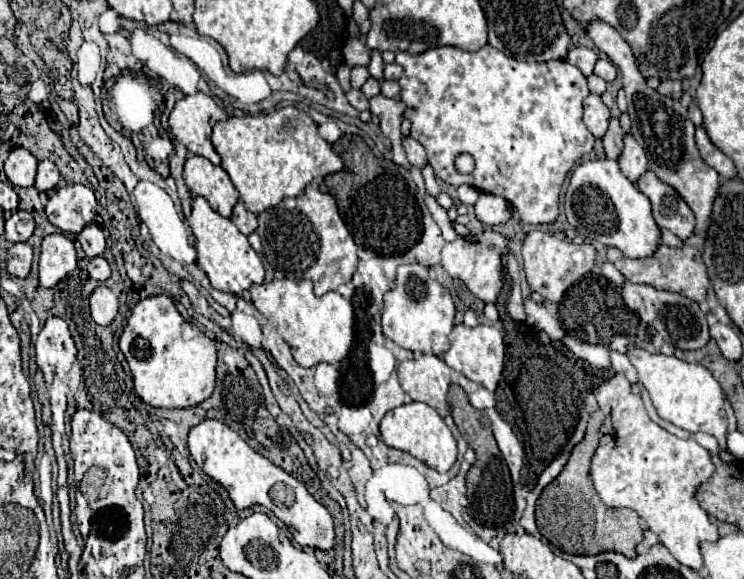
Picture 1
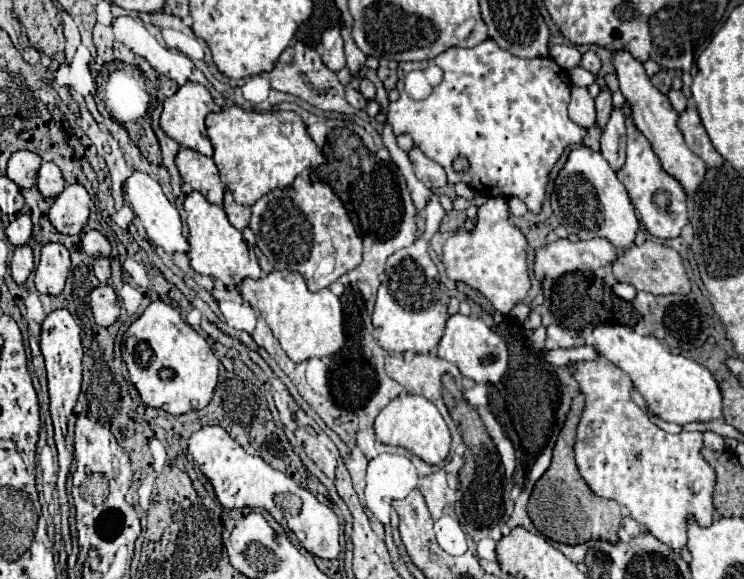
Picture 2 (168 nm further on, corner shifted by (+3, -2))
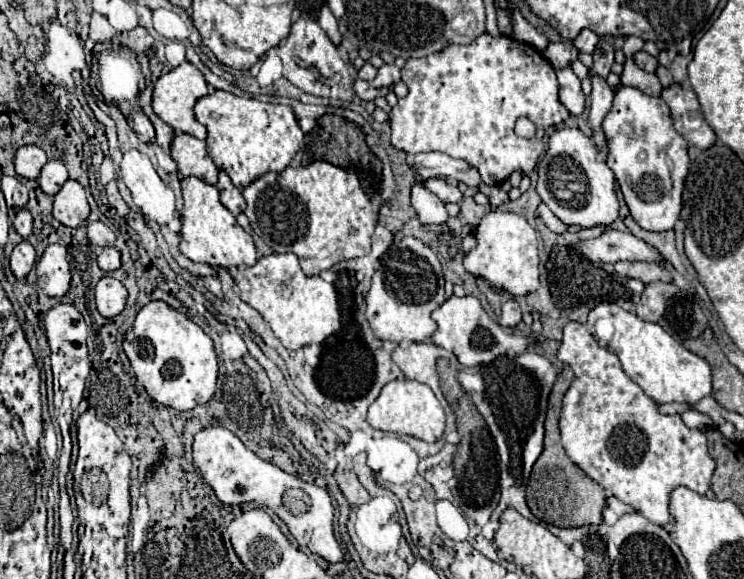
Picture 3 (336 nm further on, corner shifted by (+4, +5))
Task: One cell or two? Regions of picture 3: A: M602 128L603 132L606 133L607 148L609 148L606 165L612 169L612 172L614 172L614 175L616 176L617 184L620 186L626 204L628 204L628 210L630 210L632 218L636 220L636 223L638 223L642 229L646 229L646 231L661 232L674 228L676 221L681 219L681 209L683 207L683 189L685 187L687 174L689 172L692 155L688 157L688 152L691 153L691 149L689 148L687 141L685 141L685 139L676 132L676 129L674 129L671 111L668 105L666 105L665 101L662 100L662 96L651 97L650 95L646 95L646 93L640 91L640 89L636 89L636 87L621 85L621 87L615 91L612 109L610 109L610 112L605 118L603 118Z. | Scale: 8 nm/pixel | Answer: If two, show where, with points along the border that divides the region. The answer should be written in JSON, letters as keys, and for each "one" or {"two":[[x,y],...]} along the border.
{"A":"one"}

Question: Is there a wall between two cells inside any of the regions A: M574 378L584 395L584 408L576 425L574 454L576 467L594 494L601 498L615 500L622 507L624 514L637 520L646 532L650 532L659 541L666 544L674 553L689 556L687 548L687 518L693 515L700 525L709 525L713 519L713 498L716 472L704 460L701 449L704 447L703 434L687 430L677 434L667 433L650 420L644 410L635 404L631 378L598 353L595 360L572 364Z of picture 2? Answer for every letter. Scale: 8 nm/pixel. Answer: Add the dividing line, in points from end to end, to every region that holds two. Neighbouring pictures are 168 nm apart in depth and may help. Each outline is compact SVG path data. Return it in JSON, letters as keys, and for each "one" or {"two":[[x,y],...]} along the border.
{"A":"one"}

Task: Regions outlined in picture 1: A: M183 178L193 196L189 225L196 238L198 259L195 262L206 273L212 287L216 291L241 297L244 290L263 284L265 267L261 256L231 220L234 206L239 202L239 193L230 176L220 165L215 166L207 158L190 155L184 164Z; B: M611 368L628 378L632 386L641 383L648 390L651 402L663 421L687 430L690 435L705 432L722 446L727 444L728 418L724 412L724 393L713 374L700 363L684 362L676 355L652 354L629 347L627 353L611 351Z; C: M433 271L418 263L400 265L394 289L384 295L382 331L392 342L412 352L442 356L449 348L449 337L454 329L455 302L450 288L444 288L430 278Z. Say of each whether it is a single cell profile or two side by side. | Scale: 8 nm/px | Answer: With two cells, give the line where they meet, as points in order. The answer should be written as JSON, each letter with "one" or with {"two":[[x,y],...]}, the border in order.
{"A":{"two":[[193,196],[199,195],[203,197],[222,216],[230,219]]},"B":{"two":[[627,353],[626,355],[634,367],[639,381]]},"C":"one"}

